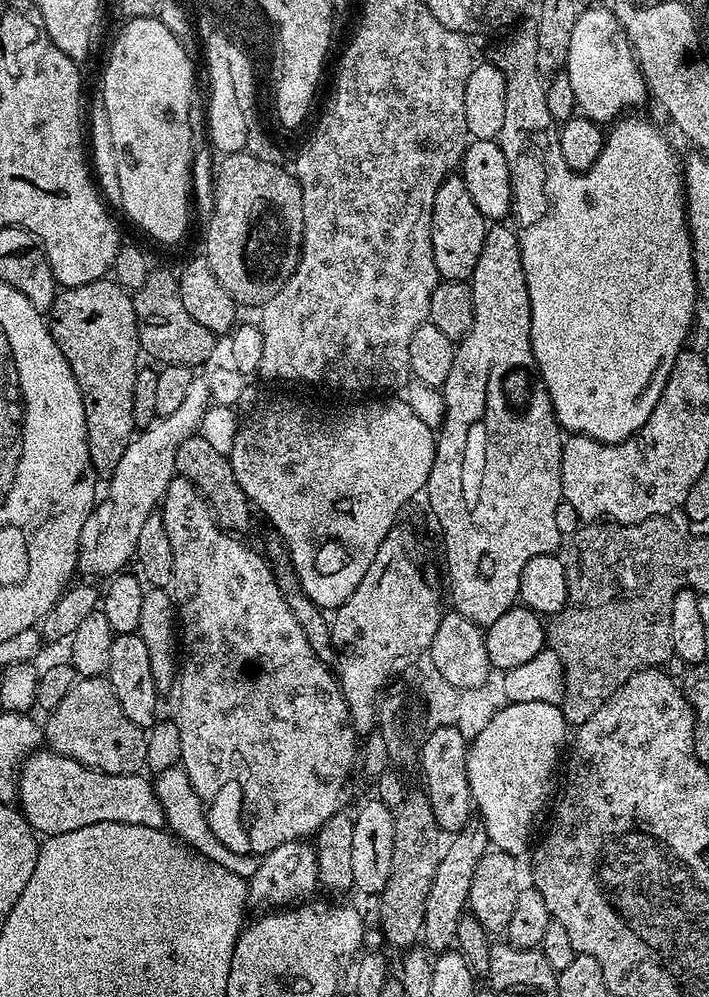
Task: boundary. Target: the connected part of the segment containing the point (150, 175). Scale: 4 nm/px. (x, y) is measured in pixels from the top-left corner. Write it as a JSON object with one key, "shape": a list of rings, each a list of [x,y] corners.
{"shape":[[[134,17],[129,19],[124,29],[116,36],[112,44],[112,53],[108,56],[108,65],[104,68],[104,85],[102,91],[104,101],[108,103],[108,125],[110,140],[116,149],[116,169],[118,170],[118,186],[122,186],[120,204],[124,212],[145,232],[164,244],[172,244],[184,236],[188,228],[188,187],[192,184],[192,87],[196,84],[196,76],[192,73],[192,60],[189,49],[180,44],[177,37],[171,33],[162,22],[150,17]]]}

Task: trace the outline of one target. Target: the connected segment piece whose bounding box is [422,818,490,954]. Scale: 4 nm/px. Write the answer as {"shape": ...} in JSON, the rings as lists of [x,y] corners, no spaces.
{"shape":[[[479,818],[468,820],[466,826],[449,840],[452,841],[449,844],[447,841],[438,862],[438,874],[434,874],[434,886],[430,886],[430,898],[426,898],[422,944],[432,954],[447,952],[455,945],[458,922],[468,908],[470,882],[474,882],[474,870],[478,870],[478,862],[482,862],[482,858],[490,850],[486,826]]]}

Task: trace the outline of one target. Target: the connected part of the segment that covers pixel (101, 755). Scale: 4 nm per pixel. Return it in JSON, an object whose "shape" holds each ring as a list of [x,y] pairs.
{"shape":[[[85,676],[70,686],[66,698],[47,713],[42,736],[47,747],[66,758],[106,774],[131,776],[145,767],[148,758],[148,737],[118,706],[112,683],[104,676]]]}

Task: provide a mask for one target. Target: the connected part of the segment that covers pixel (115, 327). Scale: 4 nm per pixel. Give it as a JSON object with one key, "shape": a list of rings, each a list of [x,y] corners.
{"shape":[[[112,278],[57,291],[50,313],[50,327],[54,342],[62,350],[78,382],[92,471],[107,478],[112,475],[114,466],[118,466],[122,454],[126,454],[126,446],[137,431],[134,382],[140,339],[132,296]]]}

